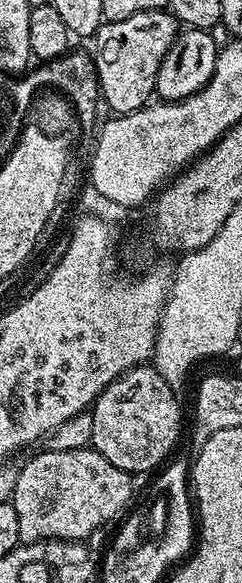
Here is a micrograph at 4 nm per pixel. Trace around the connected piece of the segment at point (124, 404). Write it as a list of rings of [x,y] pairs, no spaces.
[[[145,364],[127,370],[100,393],[90,407],[94,432],[91,449],[97,450],[114,468],[139,476],[152,470],[180,438],[180,402],[177,391],[162,380],[155,365]]]

